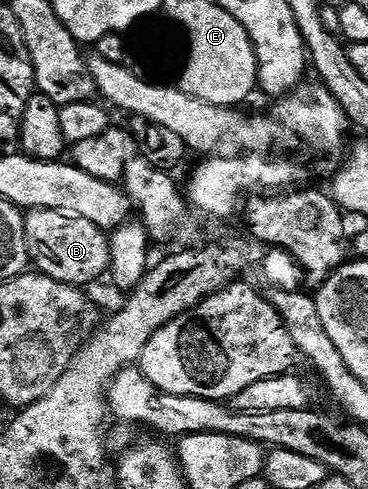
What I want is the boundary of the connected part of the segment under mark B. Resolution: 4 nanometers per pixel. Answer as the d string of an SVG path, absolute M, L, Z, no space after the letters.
M31 208L25 213L26 245L33 267L41 275L65 284L87 286L110 271L110 237L107 229L71 212Z

